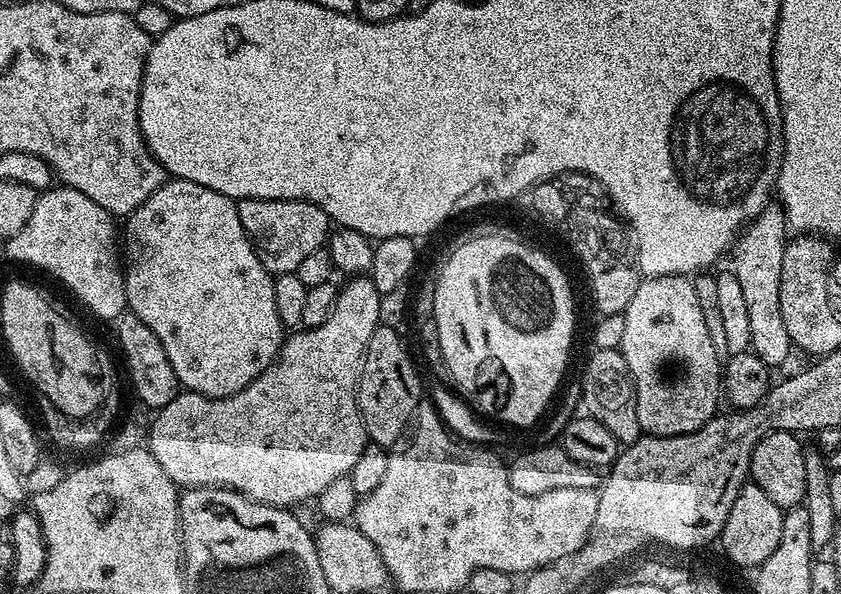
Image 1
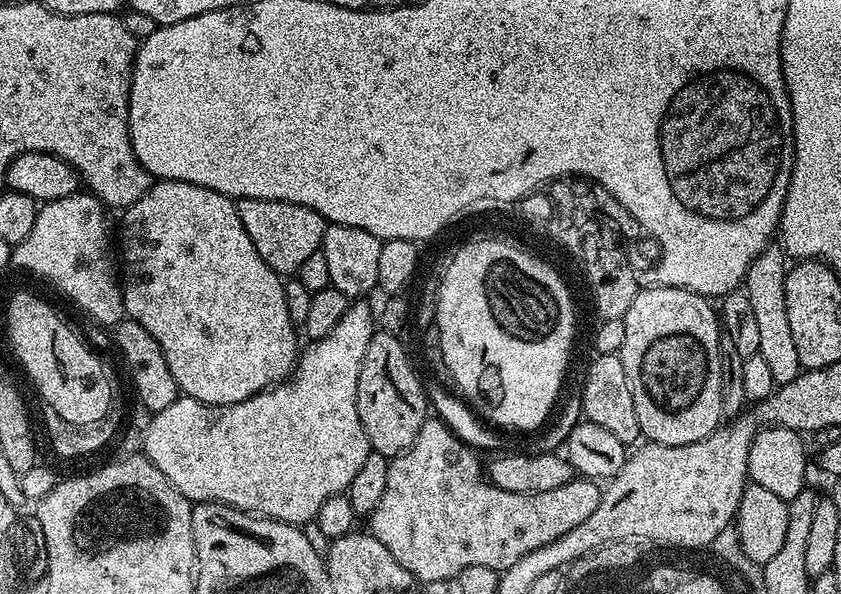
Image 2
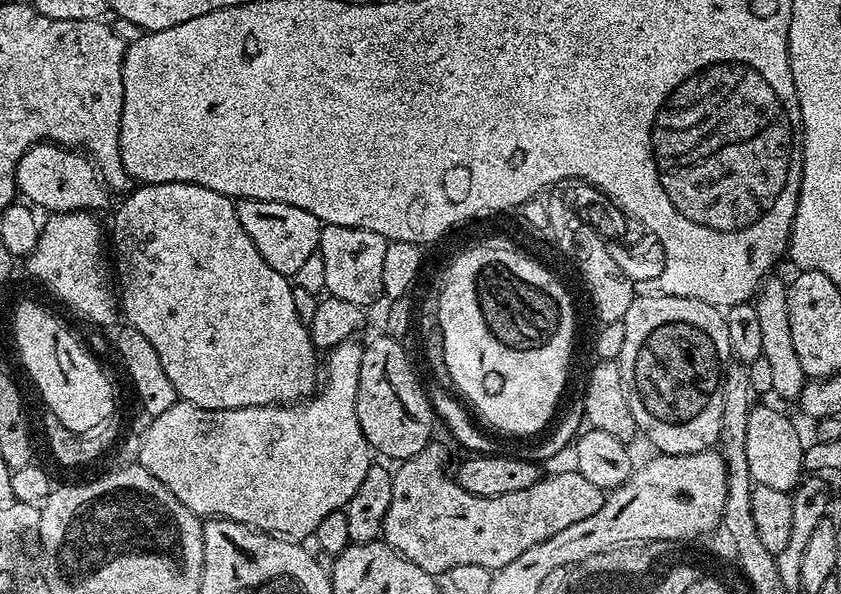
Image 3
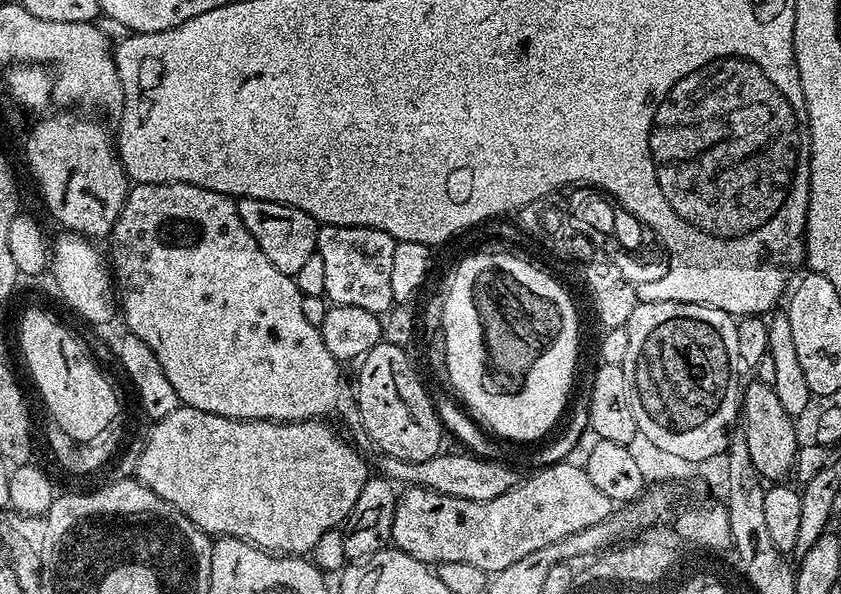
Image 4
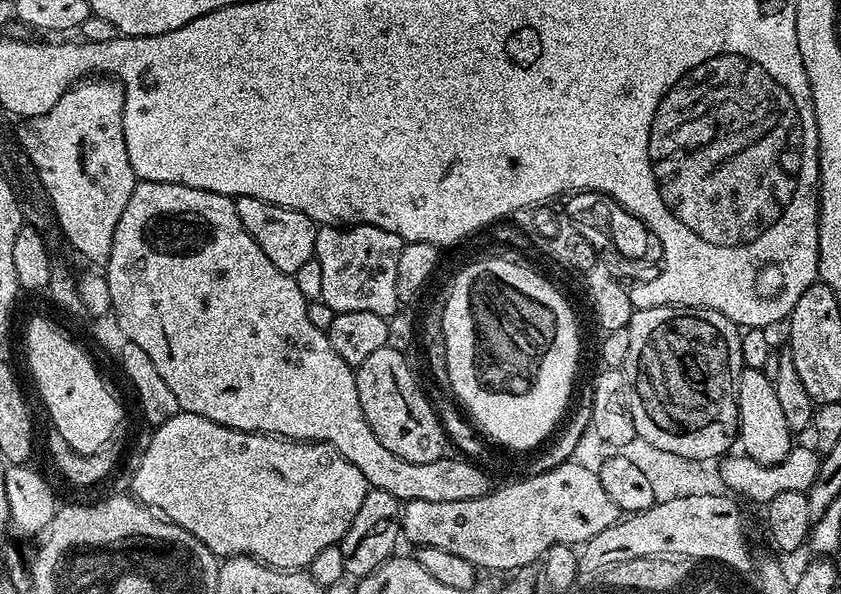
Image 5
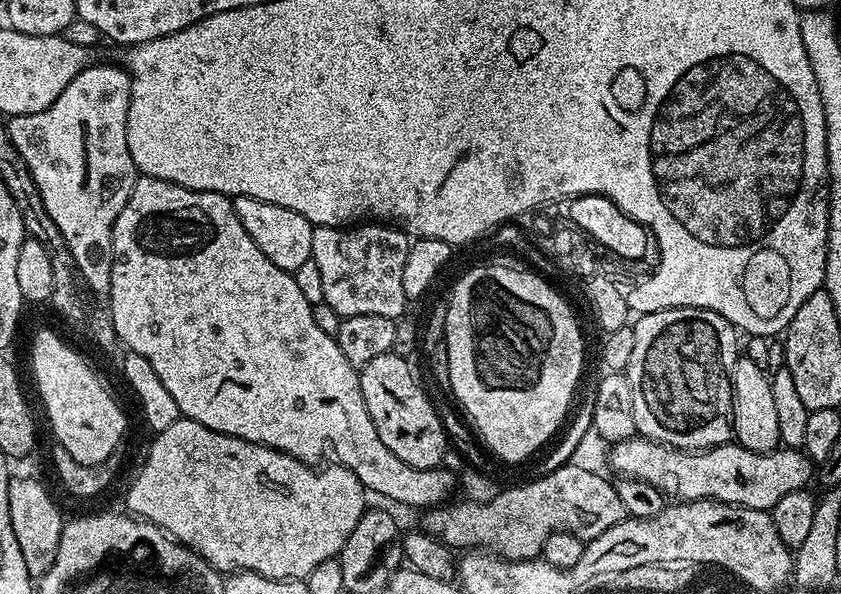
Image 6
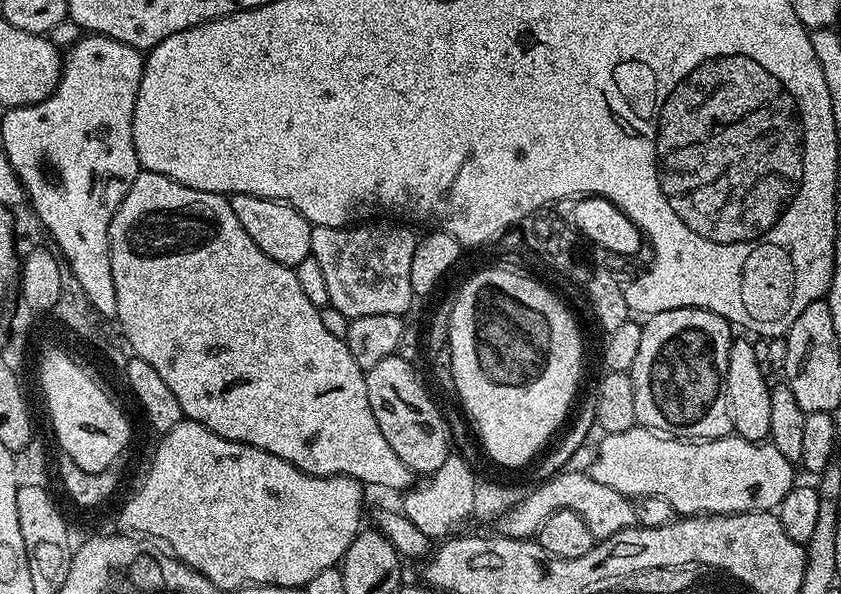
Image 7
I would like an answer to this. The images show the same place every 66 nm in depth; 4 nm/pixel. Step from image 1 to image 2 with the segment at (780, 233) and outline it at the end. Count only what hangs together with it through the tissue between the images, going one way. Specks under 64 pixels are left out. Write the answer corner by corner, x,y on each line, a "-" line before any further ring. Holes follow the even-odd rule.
769,246
748,268
742,285
743,291
750,298
750,310
758,321
758,355
766,361
766,366
774,377
774,385
794,382
802,371
798,362
798,350
794,346
794,338
790,331
790,322
786,315
786,290
784,277
786,275
786,253
783,247

